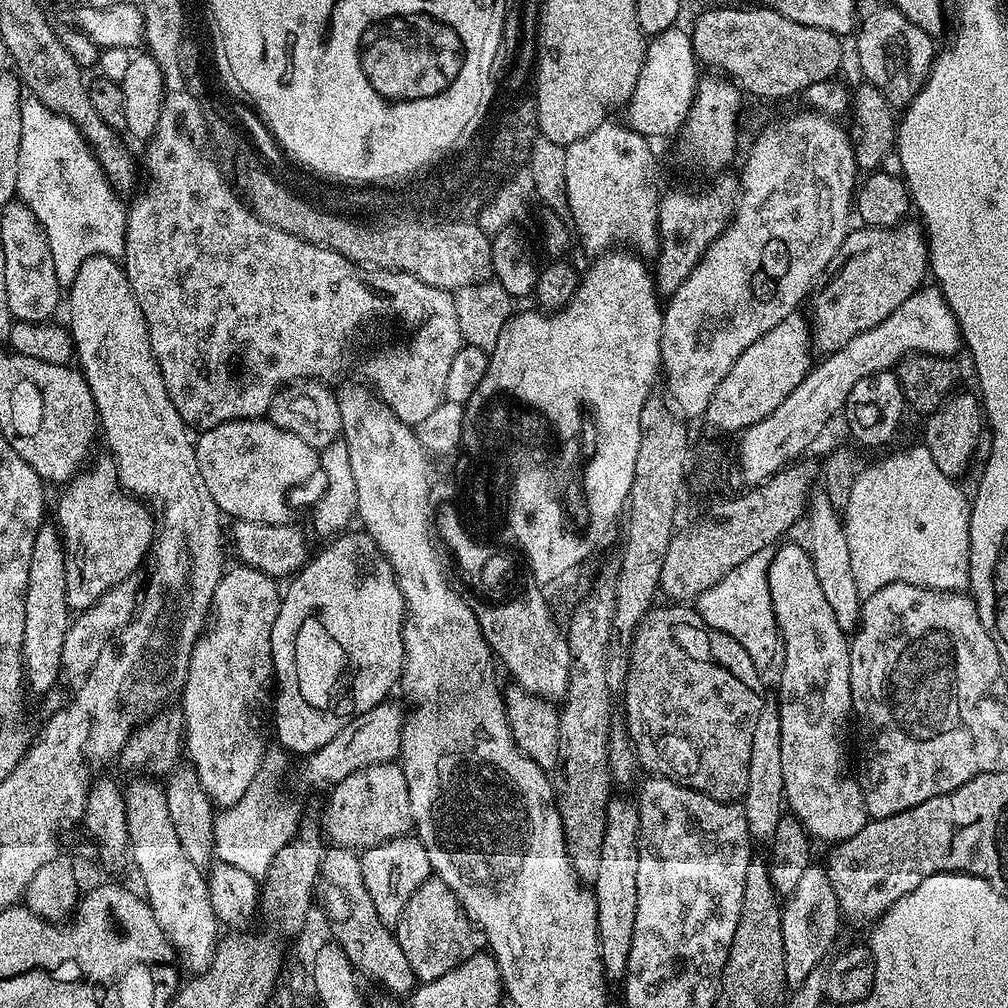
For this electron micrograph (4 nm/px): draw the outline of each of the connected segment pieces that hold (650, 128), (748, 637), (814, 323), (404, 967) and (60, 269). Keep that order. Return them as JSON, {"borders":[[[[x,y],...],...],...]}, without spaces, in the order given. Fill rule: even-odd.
{"borders":[[[[673,26],[647,41],[644,65],[638,74],[638,82],[628,99],[626,124],[647,138],[654,136],[675,137],[690,114],[698,87],[698,61],[694,54],[691,35],[680,26]]],[[[763,548],[741,565],[730,570],[714,586],[697,597],[696,609],[706,625],[712,629],[722,630],[739,642],[754,662],[757,669],[766,672],[778,654],[780,646],[779,628],[770,598],[768,580],[769,566],[772,562],[772,548]]],[[[905,222],[895,228],[853,227],[811,297],[814,314],[810,316],[810,327],[815,351],[834,353],[858,334],[890,318],[925,283],[930,272],[928,246],[919,223]]],[[[329,847],[325,851],[320,863],[320,873],[316,875],[316,886],[314,889],[314,900],[322,911],[328,915],[328,920],[332,923],[332,932],[335,943],[350,958],[353,968],[361,977],[369,976],[376,984],[381,984],[385,988],[385,993],[393,997],[407,997],[409,993],[417,987],[418,981],[410,962],[406,962],[406,954],[402,954],[402,946],[398,946],[393,929],[384,923],[384,918],[374,910],[374,900],[370,898],[370,890],[366,890],[366,882],[362,878],[362,862],[360,856],[355,851]]],[[[35,98],[20,105],[22,146],[18,154],[19,199],[41,224],[53,254],[54,271],[61,286],[70,286],[86,258],[123,257],[128,214],[125,201],[104,177],[84,136],[64,116]]]]}

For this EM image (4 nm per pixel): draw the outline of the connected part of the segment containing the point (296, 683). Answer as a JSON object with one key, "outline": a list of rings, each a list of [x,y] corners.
{"outline":[[[363,530],[345,531],[337,535],[320,553],[313,555],[308,563],[287,581],[288,589],[282,592],[278,618],[274,618],[272,631],[272,671],[274,673],[274,712],[276,708],[276,736],[280,739],[279,747],[289,754],[297,752],[300,758],[306,758],[318,751],[338,730],[345,728],[355,716],[362,715],[366,710],[385,703],[389,699],[388,691],[397,687],[400,669],[404,666],[404,599],[398,590],[396,575],[388,565],[386,557],[380,555],[376,543]]]}

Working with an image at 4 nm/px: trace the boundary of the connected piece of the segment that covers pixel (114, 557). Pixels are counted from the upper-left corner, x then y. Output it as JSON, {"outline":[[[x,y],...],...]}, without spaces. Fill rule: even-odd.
{"outline":[[[105,460],[105,462],[96,463],[93,468],[87,467],[83,469],[68,485],[65,489],[66,496],[62,497],[56,508],[56,525],[60,529],[61,539],[64,542],[64,561],[66,562],[66,596],[67,596],[67,604],[69,609],[72,609],[76,612],[81,612],[91,606],[94,602],[98,600],[106,592],[106,590],[110,590],[114,587],[114,585],[120,584],[122,581],[133,577],[136,573],[134,573],[140,562],[149,555],[151,551],[151,544],[155,539],[155,525],[156,518],[153,514],[153,511],[149,509],[149,507],[143,502],[137,500],[135,497],[131,497],[125,493],[123,493],[119,480],[116,476],[116,467],[114,463],[110,460]]]}

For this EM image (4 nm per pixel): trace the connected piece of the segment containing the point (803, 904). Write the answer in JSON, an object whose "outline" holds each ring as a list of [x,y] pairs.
{"outline":[[[818,864],[808,866],[801,881],[792,894],[785,899],[781,909],[783,956],[786,980],[791,989],[800,988],[802,982],[810,975],[810,972],[818,968],[825,958],[831,953],[842,917],[838,906],[837,895],[833,890],[833,884],[828,878],[827,869],[818,867]]]}

